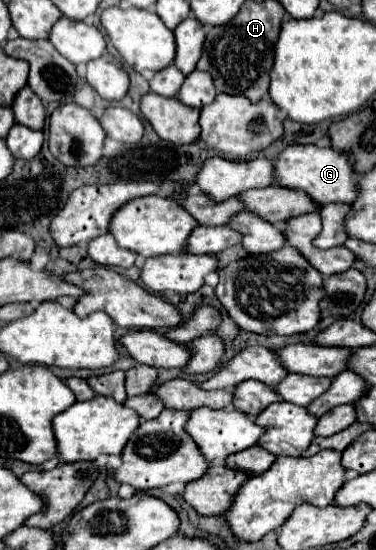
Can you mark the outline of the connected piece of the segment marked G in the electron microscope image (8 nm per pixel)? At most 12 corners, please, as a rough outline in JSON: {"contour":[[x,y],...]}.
{"contour":[[289,145],[273,185],[319,207],[355,199],[345,151]]}

